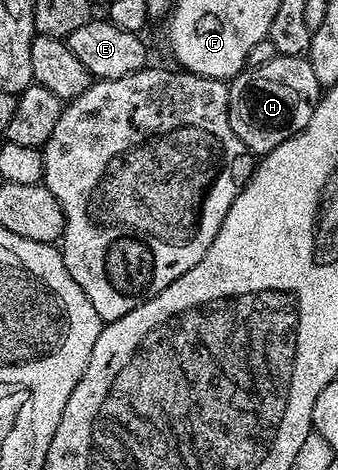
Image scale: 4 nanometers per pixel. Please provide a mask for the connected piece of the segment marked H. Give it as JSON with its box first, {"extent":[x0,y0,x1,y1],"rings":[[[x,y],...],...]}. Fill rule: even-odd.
{"extent":[228,55,321,155],"rings":[[[276,55],[272,61],[264,65],[248,67],[242,73],[232,77],[228,87],[229,95],[229,127],[245,143],[252,154],[262,155],[273,151],[273,147],[281,147],[285,139],[297,135],[313,119],[313,111],[321,96],[321,86],[317,75],[313,75],[313,67],[307,57],[285,57]]]}

